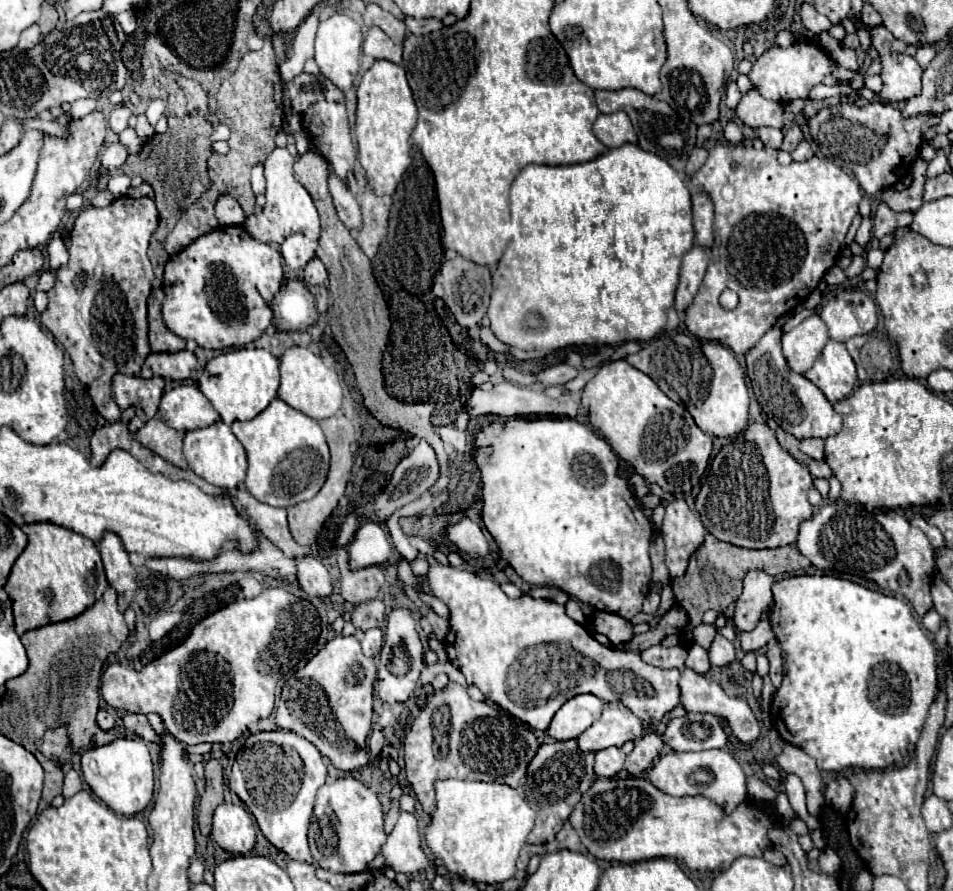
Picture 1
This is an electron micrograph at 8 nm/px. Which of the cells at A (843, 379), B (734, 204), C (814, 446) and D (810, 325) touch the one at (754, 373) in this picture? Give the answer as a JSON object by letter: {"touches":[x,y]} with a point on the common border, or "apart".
{"A":{"touches":[819,388]},"B":{"touches":[760,338]},"C":{"touches":[812,437]},"D":{"touches":[786,358]}}

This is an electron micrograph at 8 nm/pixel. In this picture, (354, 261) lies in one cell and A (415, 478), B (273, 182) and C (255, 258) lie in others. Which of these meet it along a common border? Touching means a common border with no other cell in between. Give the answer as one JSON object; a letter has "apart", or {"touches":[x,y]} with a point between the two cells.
{"A":{"touches":[435,452]},"B":{"touches":[314,204]},"C":"apart"}

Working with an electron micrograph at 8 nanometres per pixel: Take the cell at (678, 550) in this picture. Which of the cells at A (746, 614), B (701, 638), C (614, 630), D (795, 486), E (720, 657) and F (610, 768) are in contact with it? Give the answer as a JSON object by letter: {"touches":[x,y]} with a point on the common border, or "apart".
{"A":"apart","B":"apart","C":"apart","D":{"touches":[701,521]},"E":"apart","F":"apart"}

